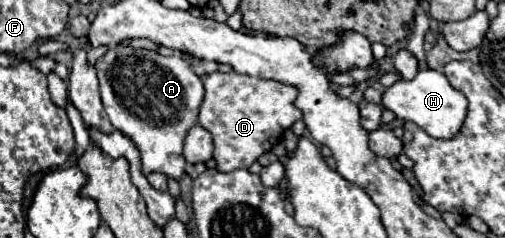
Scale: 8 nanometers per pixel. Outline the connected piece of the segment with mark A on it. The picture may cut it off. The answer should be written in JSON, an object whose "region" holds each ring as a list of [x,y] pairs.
{"region":[[[114,45],[96,61],[100,93],[110,123],[126,131],[138,143],[142,171],[162,171],[170,179],[180,179],[186,169],[182,143],[198,119],[198,107],[204,97],[202,79],[180,57],[164,57],[156,51]]]}

